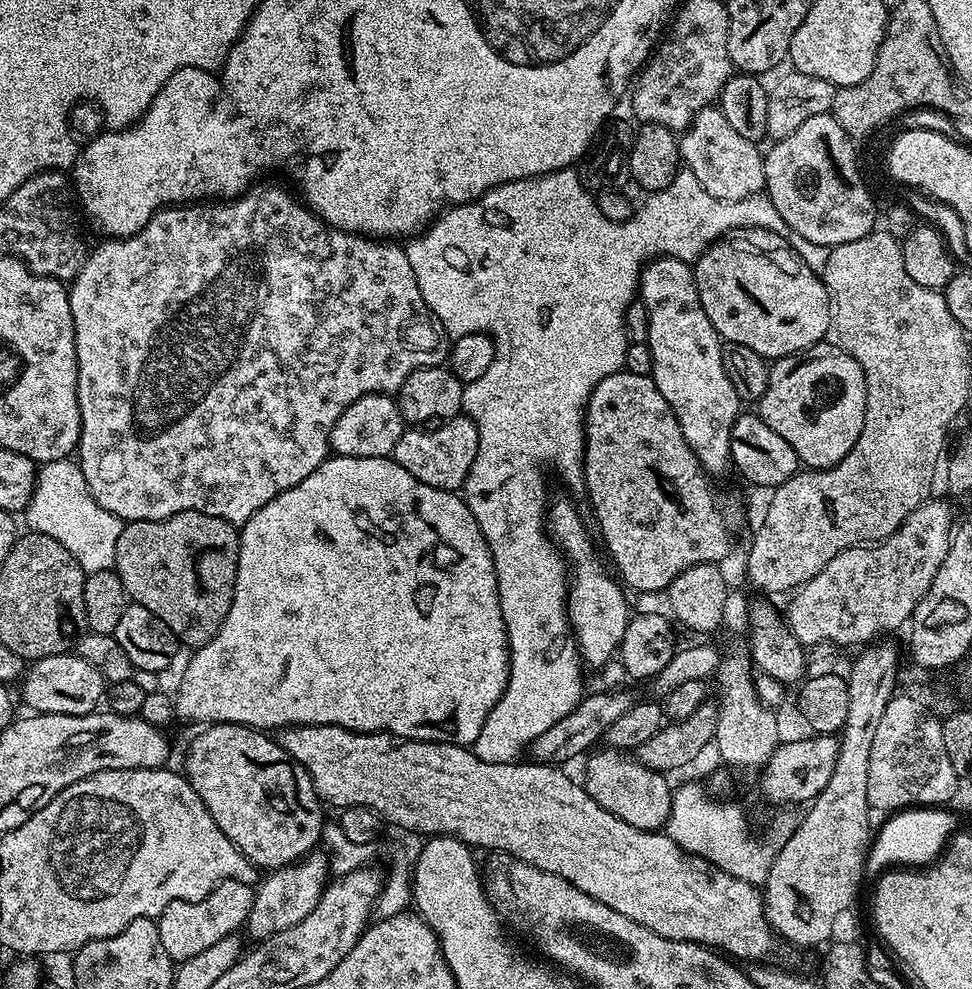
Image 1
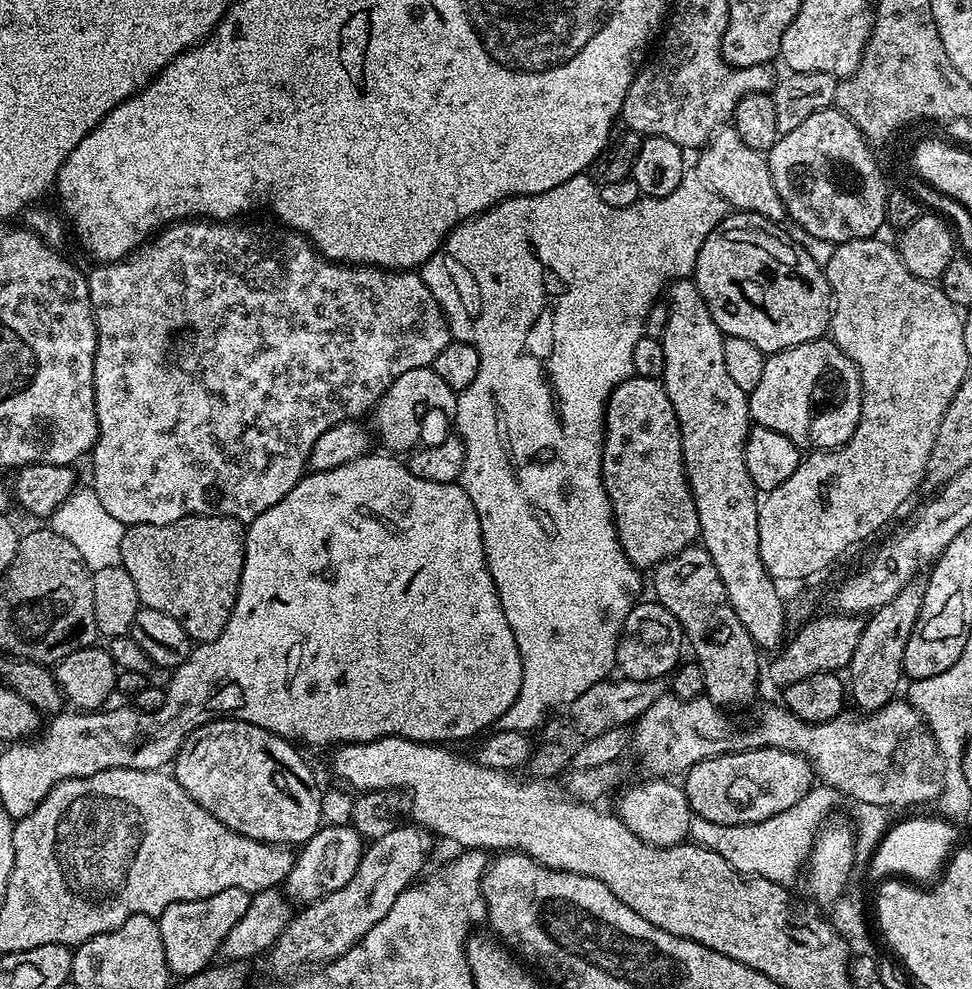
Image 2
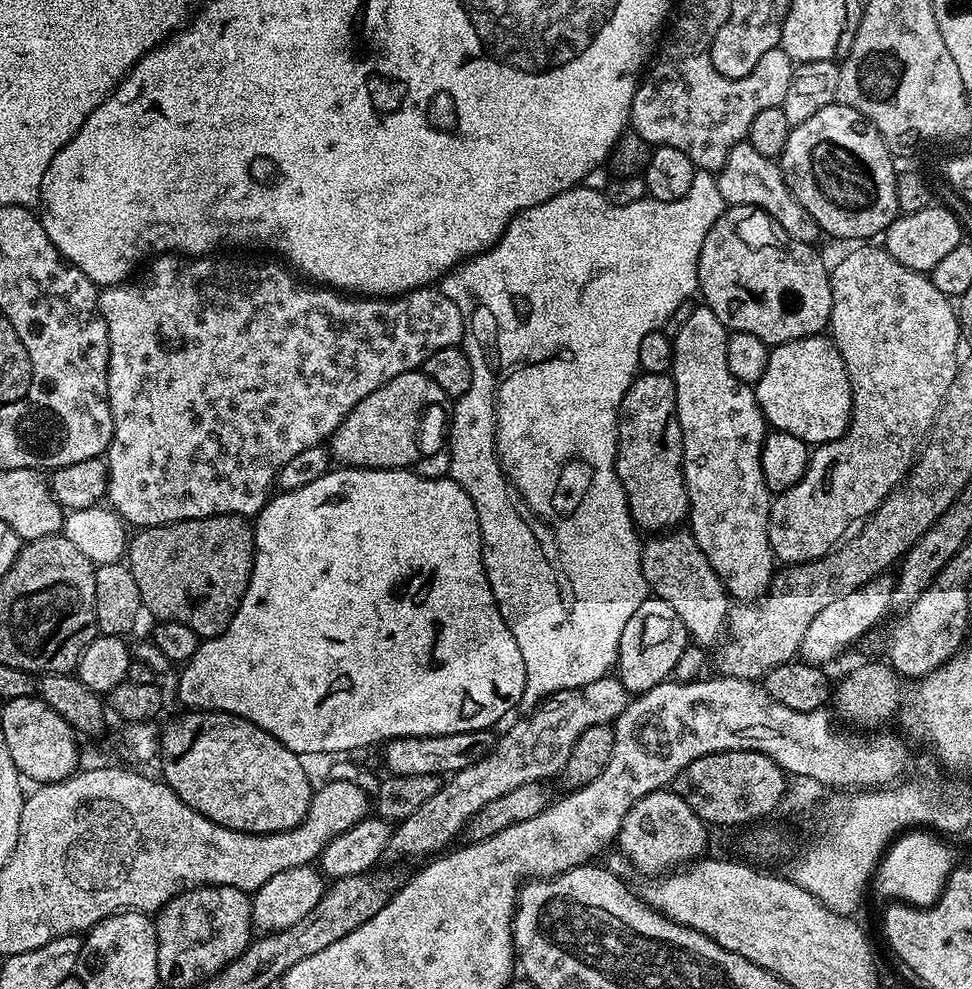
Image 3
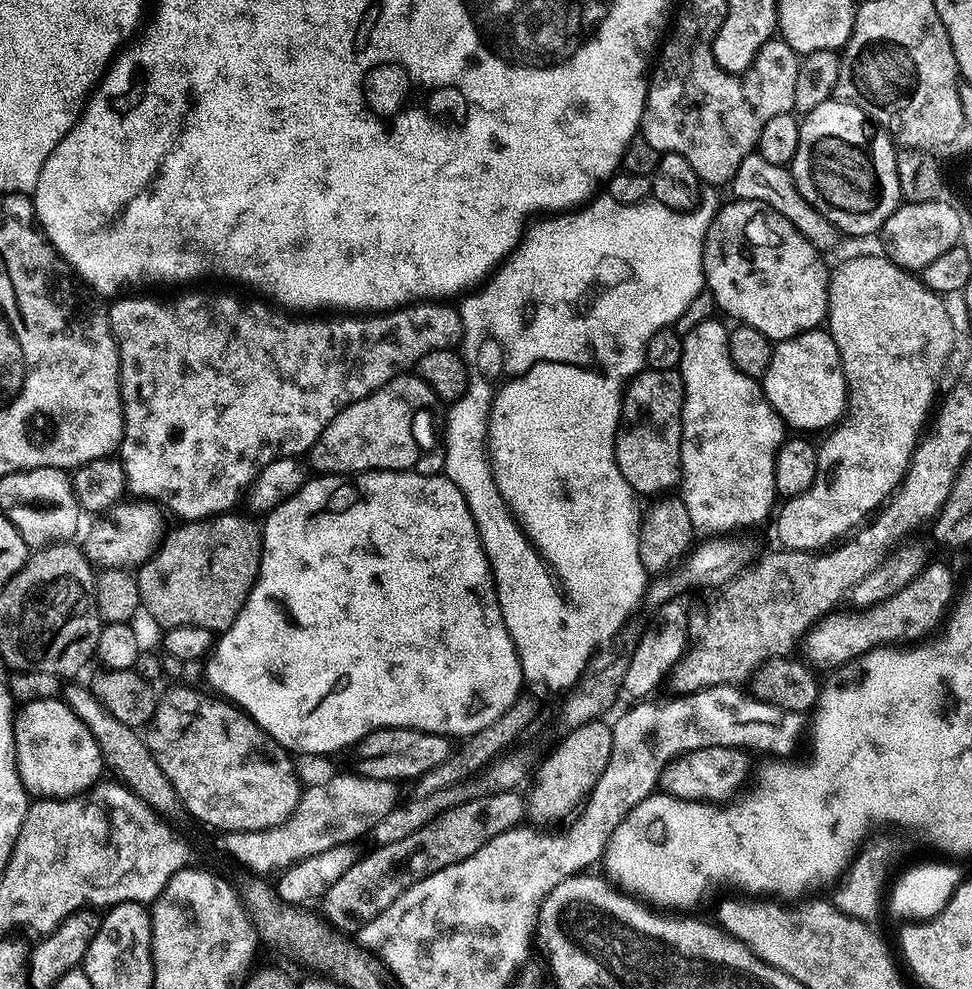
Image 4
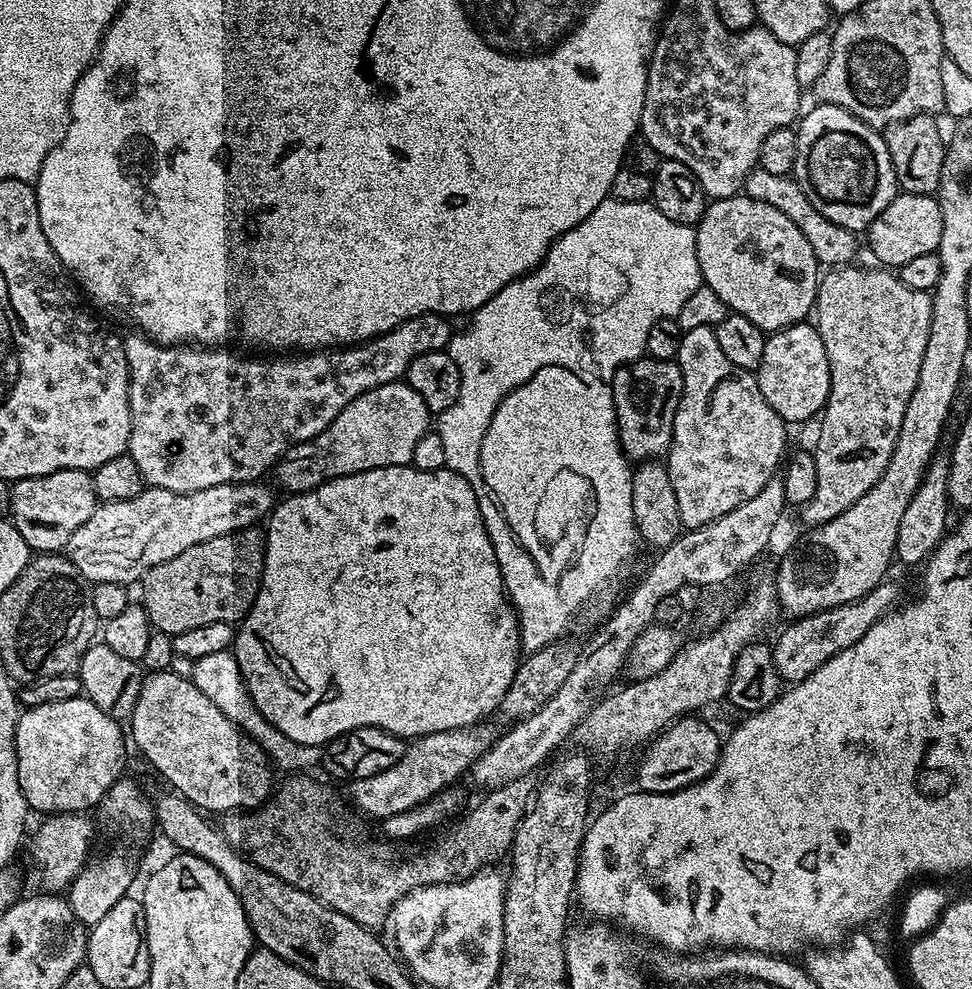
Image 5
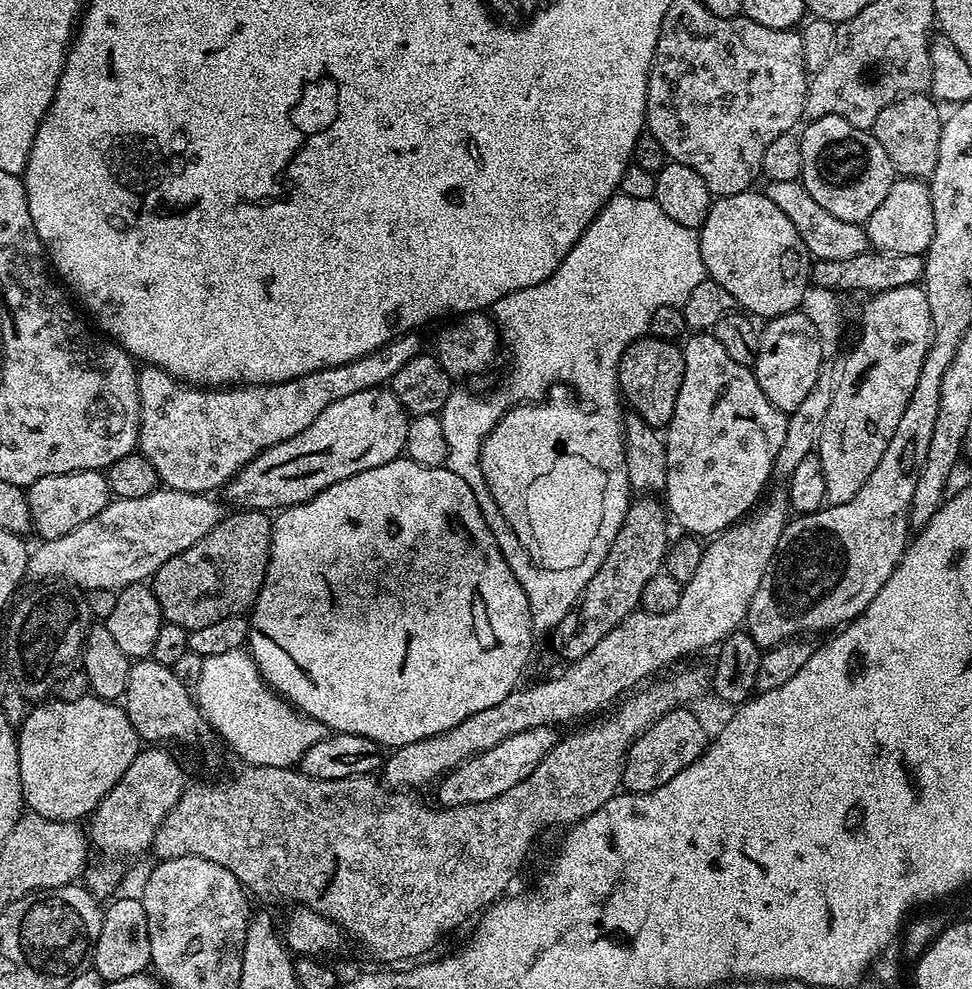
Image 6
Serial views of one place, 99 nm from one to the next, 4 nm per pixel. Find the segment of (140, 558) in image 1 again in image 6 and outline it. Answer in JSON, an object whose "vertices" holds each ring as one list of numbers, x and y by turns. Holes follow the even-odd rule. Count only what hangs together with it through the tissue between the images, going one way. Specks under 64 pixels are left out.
{"vertices":[[236,510,233,513,233,516,231,513,218,521,206,538,198,538,198,542,194,542,194,546,186,546,182,554,174,554,170,562,163,564,150,577,152,593,154,598,158,598,161,617,167,623,191,630,198,626,211,626,222,618,251,613,266,578,273,517,264,510]]}

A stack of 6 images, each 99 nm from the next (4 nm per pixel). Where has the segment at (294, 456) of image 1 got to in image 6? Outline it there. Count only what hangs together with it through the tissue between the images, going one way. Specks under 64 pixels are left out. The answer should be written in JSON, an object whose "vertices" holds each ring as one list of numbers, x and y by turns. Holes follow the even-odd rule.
{"vertices":[[406,332,403,336,393,338,378,350,366,354,357,360,346,362,342,366,323,368,305,376,299,376,277,384,245,384,239,386,193,386,183,380,176,380,169,372,161,368,144,366,138,372,138,398,140,399,140,442,138,451,145,456,158,470,161,485,183,492,212,494,223,489,230,477,246,462,253,460,262,450,274,446,278,442,286,442,286,438,294,438,294,434,302,434,306,426,330,406,330,402,338,402,338,398,347,398,350,394,358,394,358,390,370,390,387,385,410,362,410,358,421,355,419,335]]}

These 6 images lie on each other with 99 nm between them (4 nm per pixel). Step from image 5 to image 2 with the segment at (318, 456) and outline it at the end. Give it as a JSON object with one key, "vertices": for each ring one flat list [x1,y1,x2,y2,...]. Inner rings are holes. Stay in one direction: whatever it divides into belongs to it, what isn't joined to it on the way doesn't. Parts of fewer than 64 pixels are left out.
{"vertices":[[430,366,406,370,406,374,394,378,386,394,382,394,375,408,371,409,370,417,372,416,373,424,371,427,374,429,375,439,377,436,388,447,385,449,389,453,411,453,421,443,420,431,424,428,424,415,436,411,445,412,448,418,455,417,457,395,453,388,446,386,446,382,442,382,442,378,438,378,438,374]]}

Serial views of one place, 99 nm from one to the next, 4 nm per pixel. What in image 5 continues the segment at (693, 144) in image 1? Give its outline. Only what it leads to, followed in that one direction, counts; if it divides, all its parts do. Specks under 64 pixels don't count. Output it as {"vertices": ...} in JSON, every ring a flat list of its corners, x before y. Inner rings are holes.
{"vertices":[[757,166,746,178,743,191,758,202,766,202,770,206,782,210,782,214,786,214,786,218,790,218,790,222,794,222,794,226,798,226,798,230,802,230,802,234,806,234,806,242,810,242,810,250,814,250,817,265,833,269,851,265,855,261,852,259,856,256,857,233,846,230,834,222,830,222,830,218,818,214,818,210,814,210,810,198,806,198,806,194,799,188,792,176,775,176,770,174,770,170,762,170]]}

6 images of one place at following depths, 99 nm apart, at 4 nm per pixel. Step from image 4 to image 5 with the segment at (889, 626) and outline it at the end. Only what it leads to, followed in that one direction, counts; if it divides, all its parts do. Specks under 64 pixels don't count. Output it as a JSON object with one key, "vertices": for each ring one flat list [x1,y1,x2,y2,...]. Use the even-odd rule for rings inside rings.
{"vertices":[[891,582,878,585,870,594,866,594,861,600,855,600,842,606,834,606,830,610,815,612,809,616,801,616,793,619,789,628,784,628,777,638,776,644,771,645,774,666,778,670,781,681,789,685,802,682,822,666,834,654,846,650,846,646,854,646,874,622,878,622,893,607,892,604,900,596,900,588]]}

